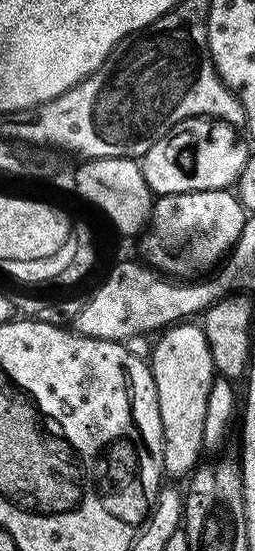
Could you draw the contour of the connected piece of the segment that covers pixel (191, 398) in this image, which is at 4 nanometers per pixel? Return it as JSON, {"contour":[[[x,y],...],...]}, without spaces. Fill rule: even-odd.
{"contour":[[[184,321],[167,328],[159,336],[161,339],[157,341],[150,358],[152,376],[156,382],[154,393],[160,406],[158,422],[164,434],[162,467],[172,475],[187,476],[201,462],[207,398],[210,397],[213,380],[218,375],[212,364],[210,345],[203,326],[196,324],[195,327],[192,323],[195,322]]]}

